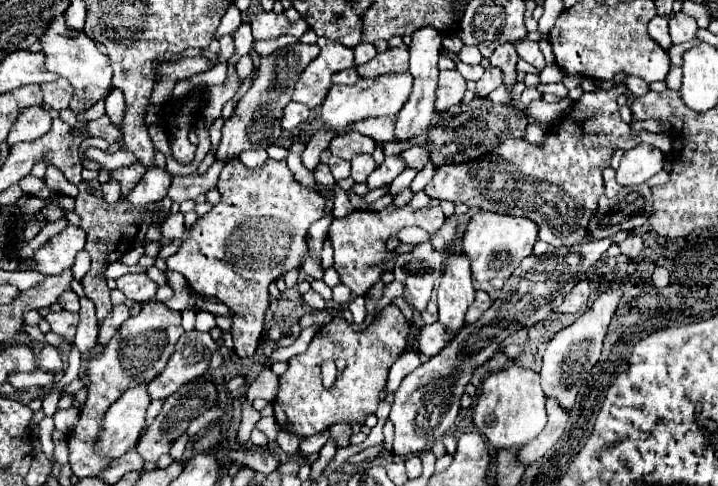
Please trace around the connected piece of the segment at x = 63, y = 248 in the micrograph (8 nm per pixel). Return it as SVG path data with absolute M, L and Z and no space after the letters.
M66 226L32 254L30 268L44 276L56 276L64 268L72 268L74 256L84 248L84 244L86 232L78 226Z

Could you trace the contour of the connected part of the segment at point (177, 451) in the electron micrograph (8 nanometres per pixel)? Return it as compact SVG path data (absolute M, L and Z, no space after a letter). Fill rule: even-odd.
M184 433L174 444L172 444L169 454L175 459L180 459L184 453L185 447L189 442L190 437Z

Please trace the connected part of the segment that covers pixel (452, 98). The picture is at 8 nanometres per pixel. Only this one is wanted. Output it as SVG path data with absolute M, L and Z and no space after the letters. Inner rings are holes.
M446 70L440 72L438 80L438 100L435 102L435 109L444 112L456 104L462 102L466 92L466 80L460 76L458 70Z

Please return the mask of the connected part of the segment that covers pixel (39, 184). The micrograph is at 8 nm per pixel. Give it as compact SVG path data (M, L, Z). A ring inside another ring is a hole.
M26 176L24 180L18 182L18 186L26 192L26 194L36 194L38 190L44 188L44 178L36 178L36 176Z

